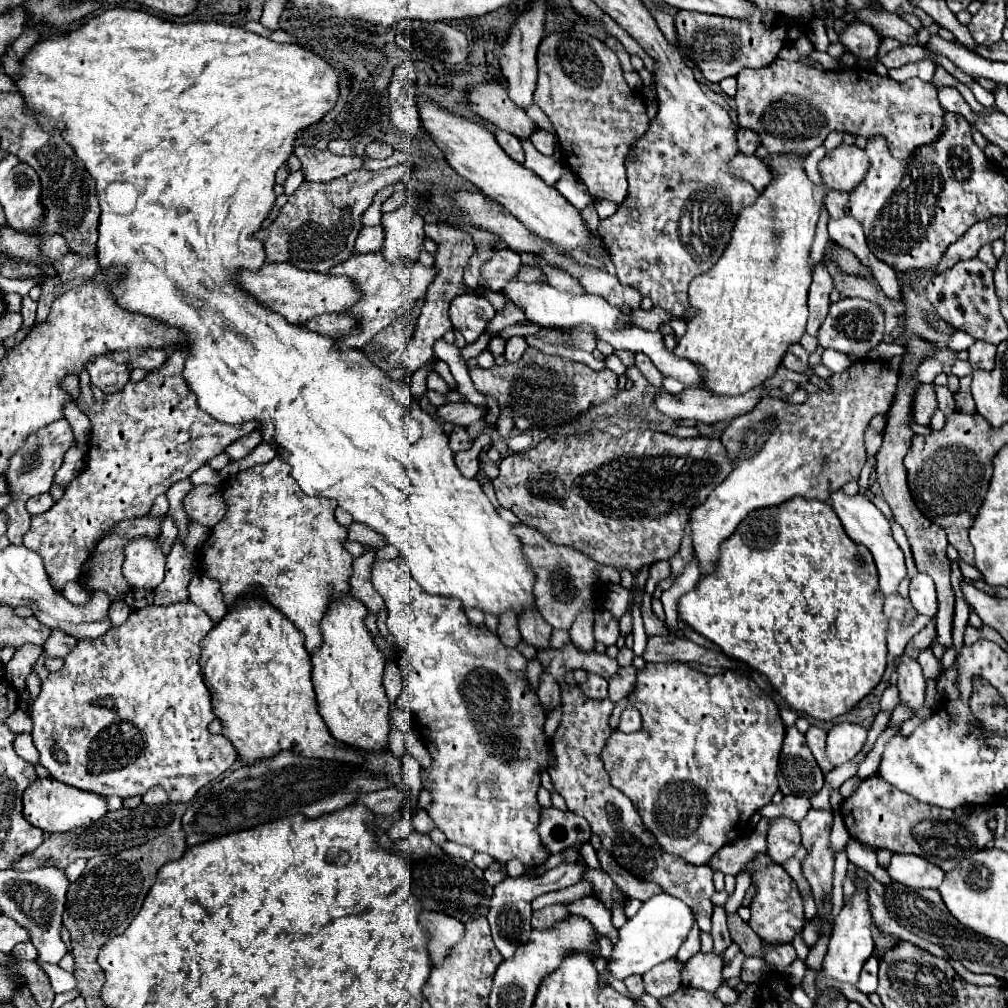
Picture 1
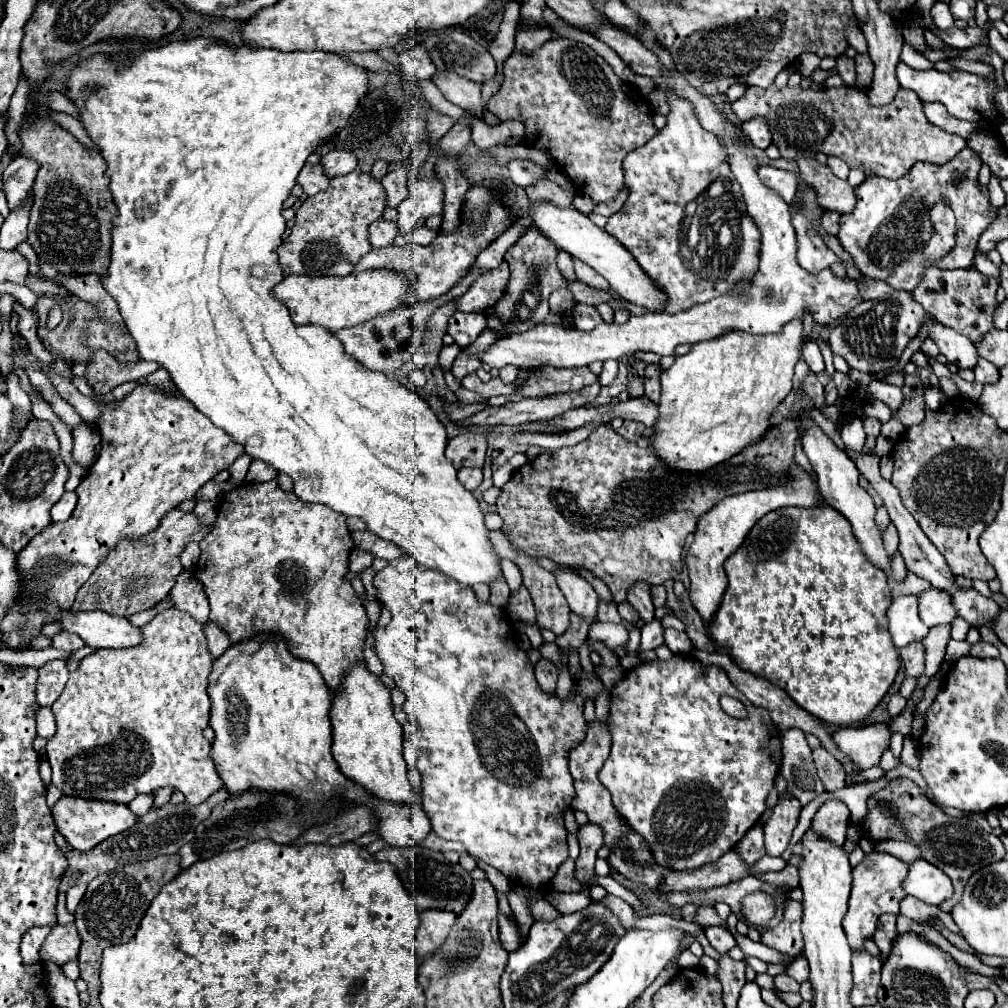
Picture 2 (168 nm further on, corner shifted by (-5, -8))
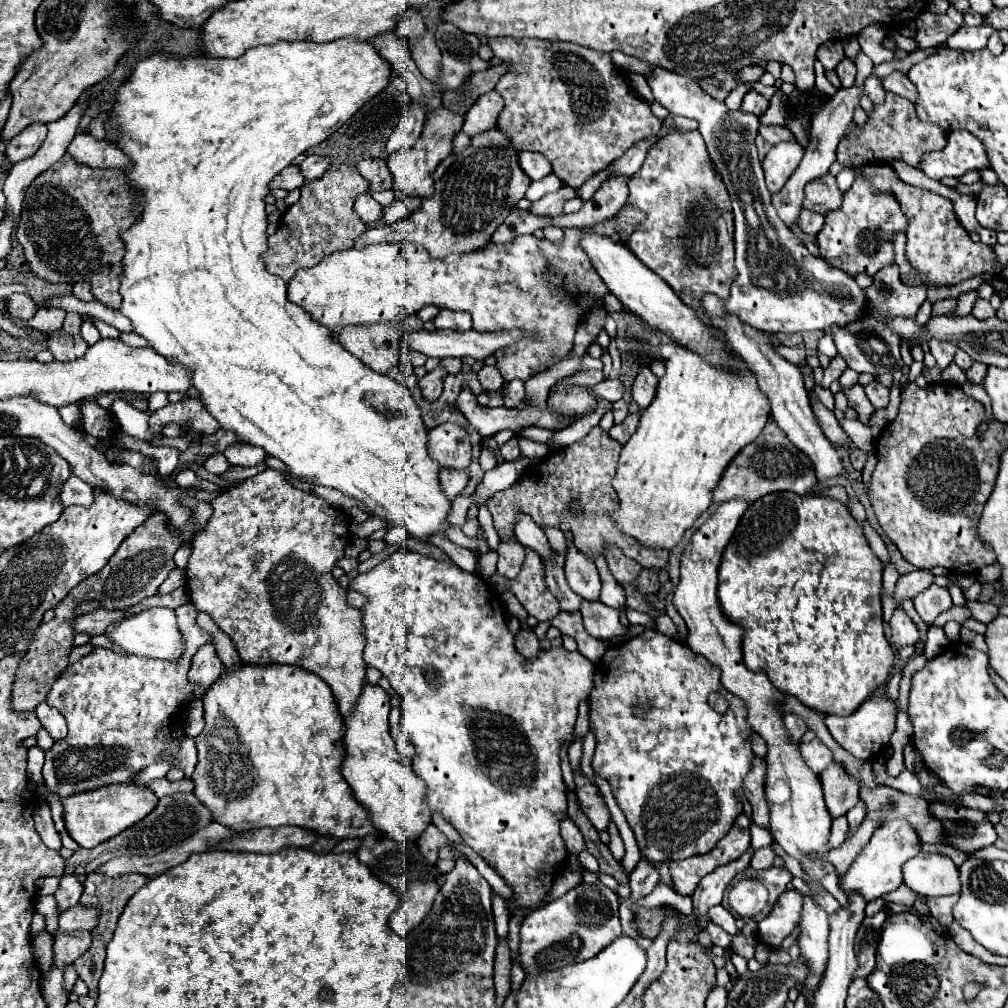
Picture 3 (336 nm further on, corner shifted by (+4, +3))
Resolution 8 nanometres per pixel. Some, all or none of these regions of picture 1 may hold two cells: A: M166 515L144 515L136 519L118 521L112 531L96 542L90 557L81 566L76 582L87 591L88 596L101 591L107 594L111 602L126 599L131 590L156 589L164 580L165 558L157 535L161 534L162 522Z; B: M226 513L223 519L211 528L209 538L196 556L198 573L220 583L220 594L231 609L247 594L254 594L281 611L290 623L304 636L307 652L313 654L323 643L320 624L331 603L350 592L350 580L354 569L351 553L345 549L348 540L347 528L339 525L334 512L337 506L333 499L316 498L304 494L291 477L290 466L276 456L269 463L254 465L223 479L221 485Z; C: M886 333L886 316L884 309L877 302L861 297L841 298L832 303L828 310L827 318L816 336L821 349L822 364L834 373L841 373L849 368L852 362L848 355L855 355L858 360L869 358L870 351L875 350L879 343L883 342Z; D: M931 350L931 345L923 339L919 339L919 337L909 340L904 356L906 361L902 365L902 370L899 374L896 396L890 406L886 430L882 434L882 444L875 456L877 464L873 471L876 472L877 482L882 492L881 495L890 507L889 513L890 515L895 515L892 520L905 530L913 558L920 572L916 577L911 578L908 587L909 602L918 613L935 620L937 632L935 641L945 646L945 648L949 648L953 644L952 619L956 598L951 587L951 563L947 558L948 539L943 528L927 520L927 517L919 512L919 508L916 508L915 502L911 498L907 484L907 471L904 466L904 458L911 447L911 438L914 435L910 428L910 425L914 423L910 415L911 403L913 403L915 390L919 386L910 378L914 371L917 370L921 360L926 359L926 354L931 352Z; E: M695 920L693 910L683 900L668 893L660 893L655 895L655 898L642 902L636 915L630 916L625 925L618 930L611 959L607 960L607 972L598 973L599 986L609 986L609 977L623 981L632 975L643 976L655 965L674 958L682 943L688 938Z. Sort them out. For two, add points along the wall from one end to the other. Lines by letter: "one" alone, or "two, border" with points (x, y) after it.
A: two, border (156, 540), (146, 537), (135, 538), (124, 547), (122, 575), (133, 588)
B: one
C: two, border (821, 350), (830, 348), (843, 352), (847, 356)
D: two, border (920, 573), (925, 573), (934, 584), (937, 599), (934, 619)
E: one

